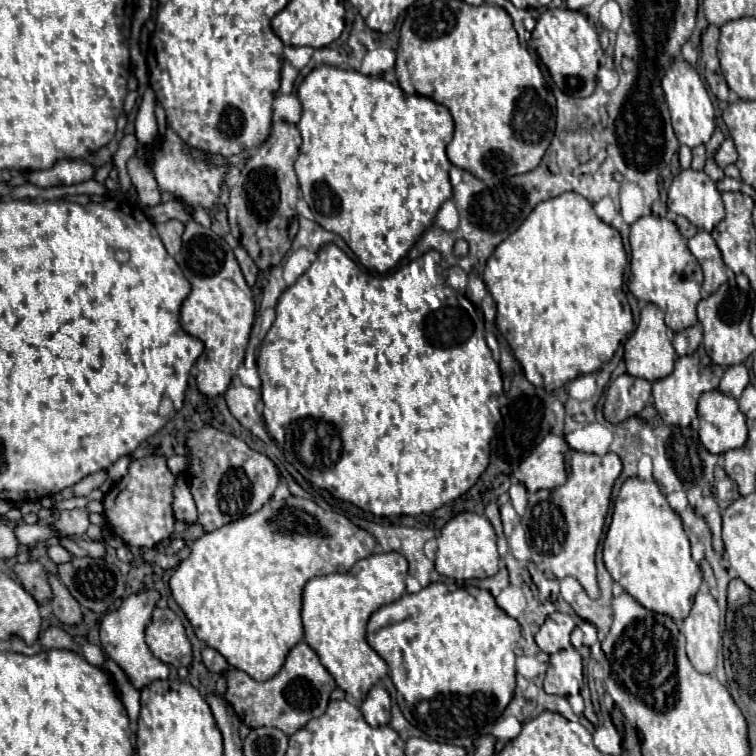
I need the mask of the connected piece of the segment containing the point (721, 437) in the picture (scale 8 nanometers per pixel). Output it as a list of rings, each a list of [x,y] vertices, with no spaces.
[[[708,391],[700,397],[698,401],[698,419],[699,419],[699,439],[702,445],[714,453],[714,455],[722,455],[730,449],[740,449],[746,443],[746,417],[740,413],[738,409],[738,401],[728,397],[728,395],[720,395],[720,391]]]

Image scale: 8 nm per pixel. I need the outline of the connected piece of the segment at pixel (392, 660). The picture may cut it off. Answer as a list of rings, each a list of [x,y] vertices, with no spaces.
[[[430,583],[428,587],[424,587],[422,591],[418,593],[406,593],[402,595],[398,601],[394,603],[388,603],[388,605],[382,605],[368,621],[368,631],[366,631],[366,641],[368,645],[388,663],[388,669],[390,669],[390,677],[392,677],[392,683],[398,691],[396,695],[396,701],[402,709],[402,715],[414,725],[418,727],[422,733],[426,733],[430,739],[434,741],[440,741],[440,743],[448,743],[452,739],[458,739],[458,737],[478,737],[484,727],[492,725],[504,711],[504,707],[510,703],[512,695],[514,695],[514,687],[516,687],[516,669],[514,669],[514,649],[516,649],[516,643],[520,639],[520,625],[516,619],[512,619],[510,615],[506,615],[504,611],[500,611],[500,607],[496,605],[494,597],[490,595],[490,591],[484,591],[484,589],[478,589],[478,587],[470,587],[468,591],[466,589],[456,589],[456,591],[450,591],[444,583]]]

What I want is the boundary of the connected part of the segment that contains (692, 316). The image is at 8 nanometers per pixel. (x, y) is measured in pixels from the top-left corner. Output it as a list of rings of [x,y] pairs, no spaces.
[[[640,217],[636,223],[632,223],[630,231],[630,249],[632,249],[632,259],[630,259],[630,279],[628,279],[628,289],[630,293],[640,301],[640,303],[654,303],[658,305],[664,315],[666,315],[666,325],[672,333],[680,333],[688,327],[694,327],[698,323],[696,319],[696,305],[702,299],[702,269],[696,257],[688,251],[686,239],[678,233],[678,227],[662,217]]]

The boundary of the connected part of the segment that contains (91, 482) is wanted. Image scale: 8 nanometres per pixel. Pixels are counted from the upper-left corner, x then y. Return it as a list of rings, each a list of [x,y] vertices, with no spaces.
[[[98,471],[98,473],[92,473],[92,475],[84,477],[82,481],[78,481],[78,483],[72,487],[72,491],[74,491],[74,495],[78,495],[78,497],[88,497],[90,491],[96,489],[96,487],[100,487],[104,481],[106,481],[106,471]]]

